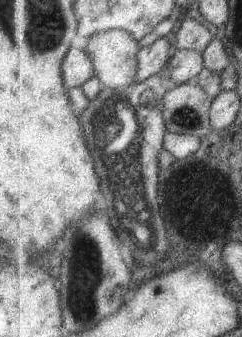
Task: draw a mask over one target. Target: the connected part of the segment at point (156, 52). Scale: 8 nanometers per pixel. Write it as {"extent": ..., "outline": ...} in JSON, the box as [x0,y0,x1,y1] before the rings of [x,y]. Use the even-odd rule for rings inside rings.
{"extent":[138,35,172,83],"outline":[[[172,35],[162,37],[155,43],[140,49],[138,83],[143,83],[168,68],[171,59],[170,48],[172,48],[170,39]]]}

